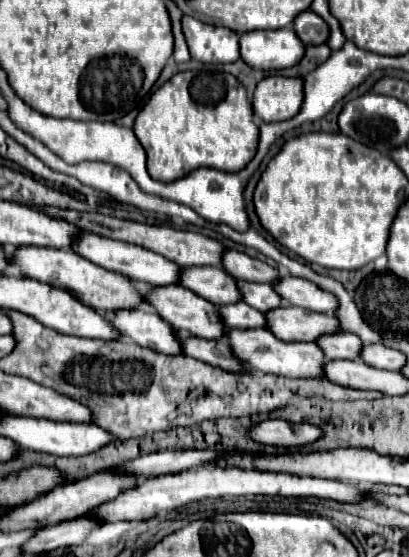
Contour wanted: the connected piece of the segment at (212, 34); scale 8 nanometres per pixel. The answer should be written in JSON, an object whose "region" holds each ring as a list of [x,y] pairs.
{"region":[[[191,16],[181,18],[181,28],[193,60],[205,64],[225,64],[239,58],[239,40],[229,28],[209,26]]]}

